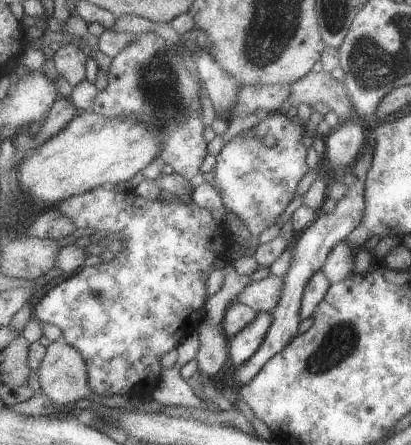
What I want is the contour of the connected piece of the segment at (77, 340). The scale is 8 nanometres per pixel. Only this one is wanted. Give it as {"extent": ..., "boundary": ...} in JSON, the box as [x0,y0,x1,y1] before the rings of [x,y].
{"extent":[34,186,236,395],"boundary":[[[100,186],[88,193],[76,195],[58,206],[70,215],[76,225],[83,229],[103,232],[107,238],[124,235],[125,249],[116,257],[98,266],[86,266],[78,275],[52,288],[34,306],[34,316],[44,323],[61,328],[65,339],[78,347],[88,361],[90,383],[96,395],[152,395],[160,385],[164,367],[162,357],[178,349],[186,337],[199,331],[208,318],[207,305],[211,299],[208,293],[208,279],[216,269],[218,259],[227,259],[236,237],[228,225],[220,223],[210,209],[195,201],[186,203],[175,200],[147,199],[133,189],[115,191],[112,186]]]}

